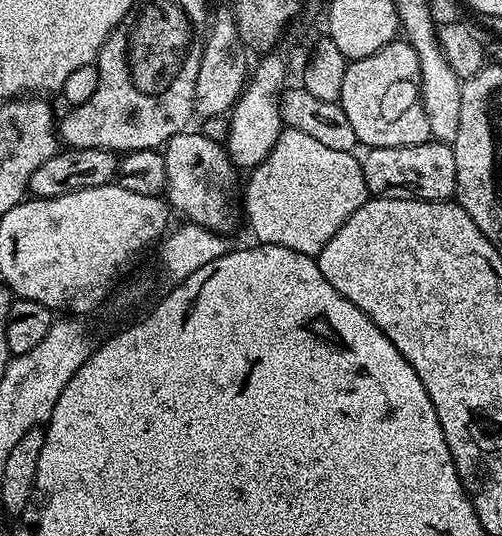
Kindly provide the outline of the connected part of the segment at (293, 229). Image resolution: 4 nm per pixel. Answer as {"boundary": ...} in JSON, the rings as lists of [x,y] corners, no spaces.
{"boundary":[[[283,128],[272,151],[247,176],[244,205],[254,239],[259,244],[288,247],[298,254],[316,257],[344,222],[369,200],[361,160],[354,156],[353,152],[335,151],[317,142],[304,131]]]}

